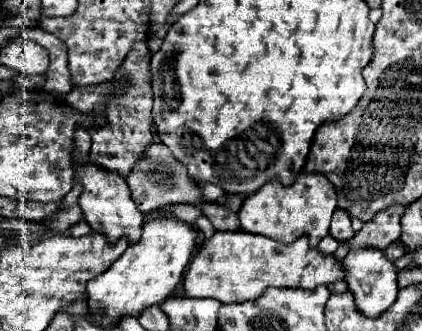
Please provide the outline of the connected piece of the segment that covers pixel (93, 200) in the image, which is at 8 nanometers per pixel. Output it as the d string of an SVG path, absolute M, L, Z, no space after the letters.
M89 162L75 164L73 170L75 170L75 182L83 186L83 192L79 196L79 206L91 230L105 234L111 242L121 236L127 236L129 242L137 242L137 238L141 236L143 214L133 204L125 180L117 178L117 174L105 174L103 170L97 170L97 166L89 166Z

